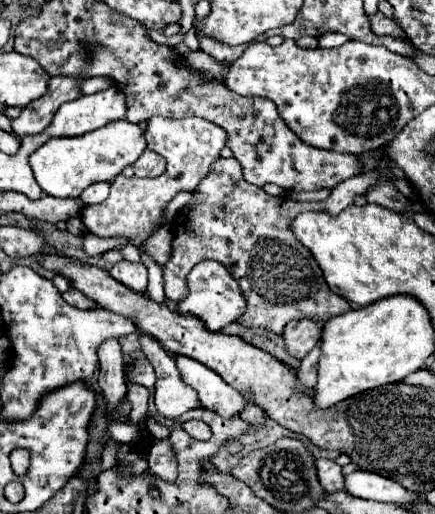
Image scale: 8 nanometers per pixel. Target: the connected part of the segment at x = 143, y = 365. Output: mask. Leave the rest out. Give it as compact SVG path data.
M138 359L134 363L134 369L130 371L130 379L148 387L150 393L154 393L154 383L156 383L156 375L154 375L154 369L150 365L148 359Z

